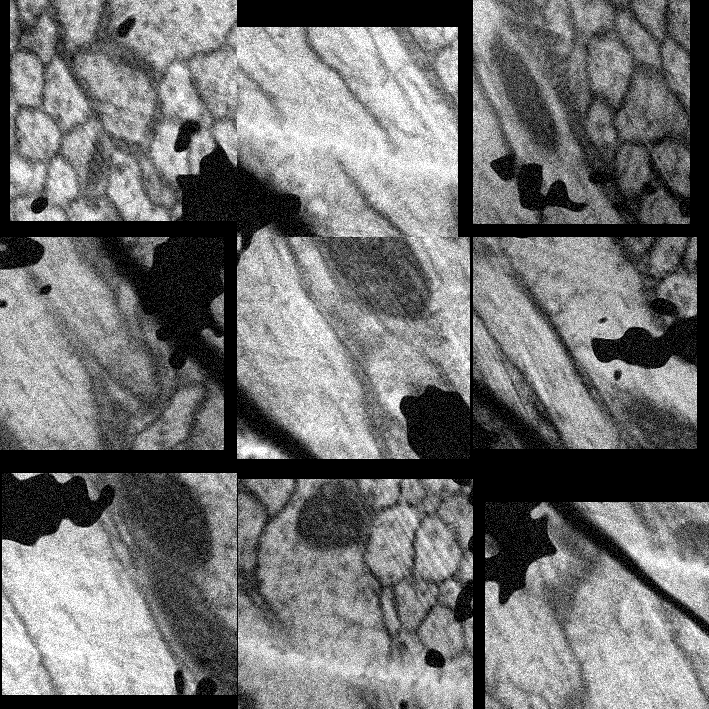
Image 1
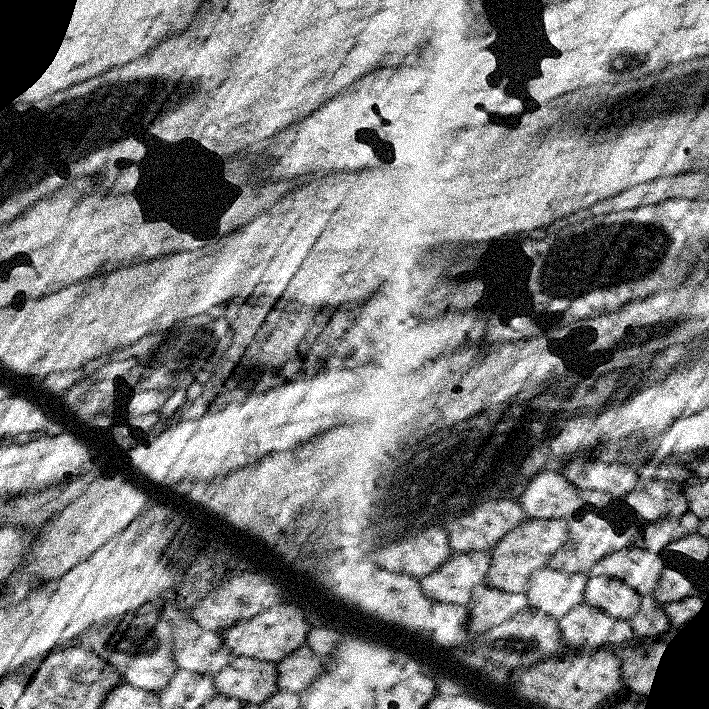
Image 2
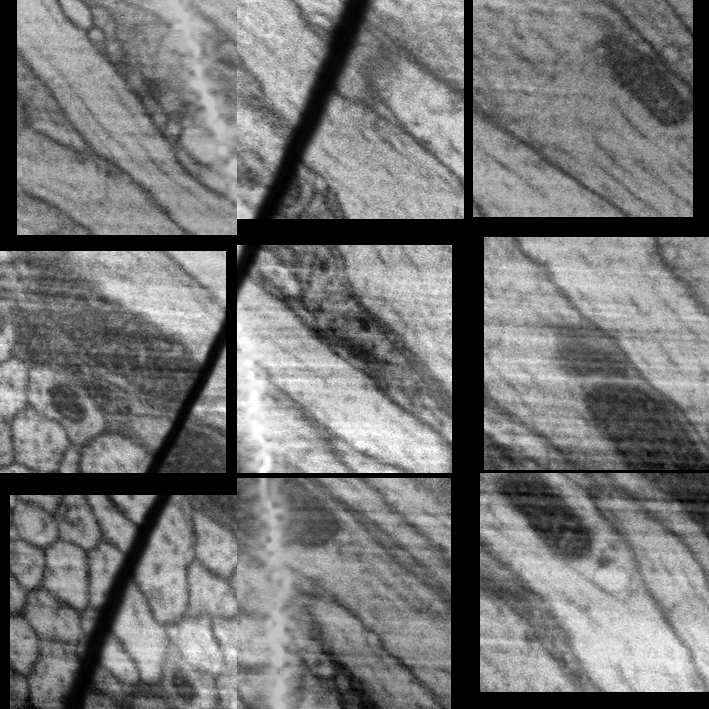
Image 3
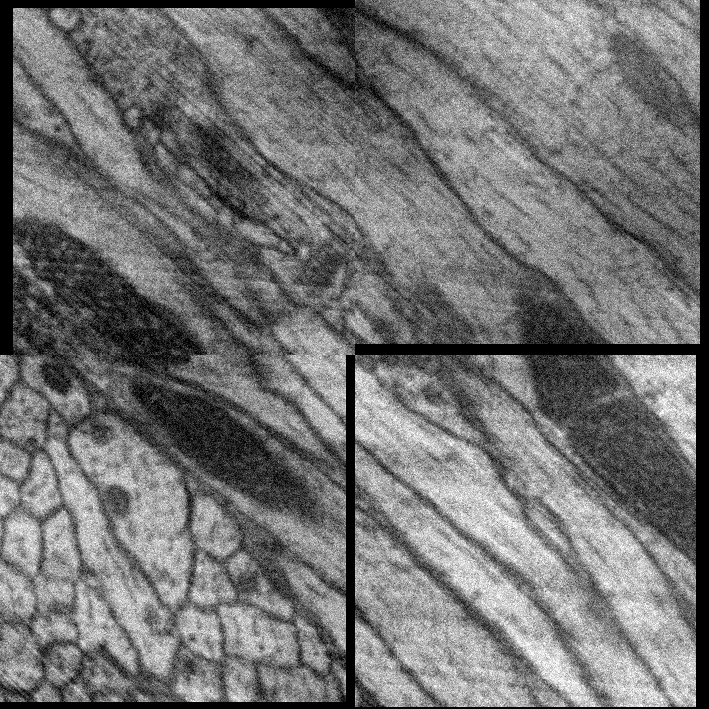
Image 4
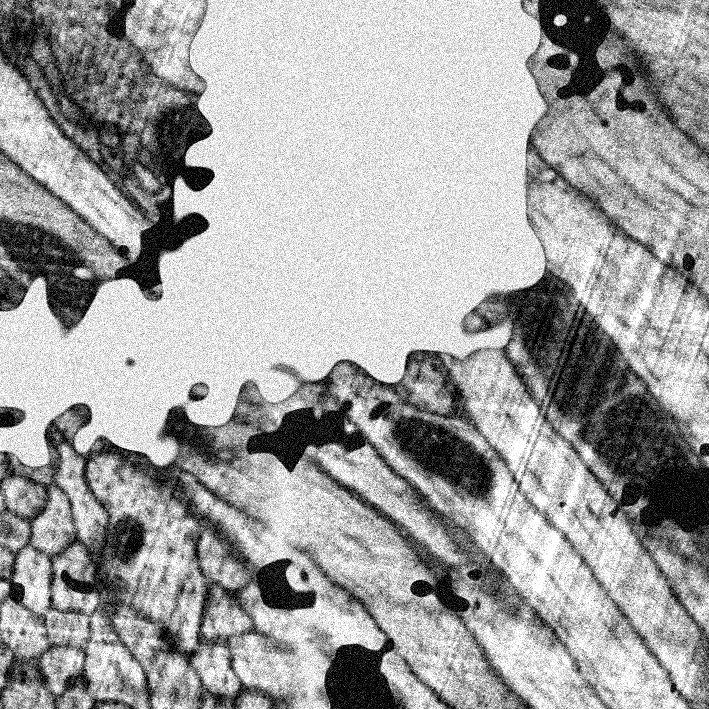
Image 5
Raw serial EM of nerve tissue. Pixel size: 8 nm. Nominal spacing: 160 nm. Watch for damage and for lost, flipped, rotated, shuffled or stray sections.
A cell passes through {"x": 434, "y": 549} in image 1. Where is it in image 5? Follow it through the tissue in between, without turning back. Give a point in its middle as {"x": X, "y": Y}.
{"x": 33, "y": 573}

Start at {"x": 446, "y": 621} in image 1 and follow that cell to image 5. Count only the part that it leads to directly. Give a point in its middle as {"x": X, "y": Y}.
{"x": 25, "y": 498}

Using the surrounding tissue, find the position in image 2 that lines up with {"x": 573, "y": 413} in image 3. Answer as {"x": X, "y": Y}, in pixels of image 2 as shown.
{"x": 520, "y": 186}

